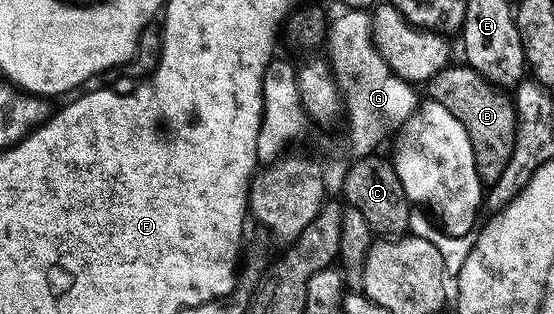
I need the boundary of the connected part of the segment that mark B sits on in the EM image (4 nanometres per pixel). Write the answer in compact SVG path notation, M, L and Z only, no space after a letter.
M466 63L448 64L446 69L437 71L431 80L426 82L426 96L432 101L441 103L461 127L465 127L465 135L469 135L469 143L473 143L473 159L477 167L477 175L484 186L501 179L505 171L505 163L513 155L515 146L515 103L507 97L502 88L490 85L483 76Z

